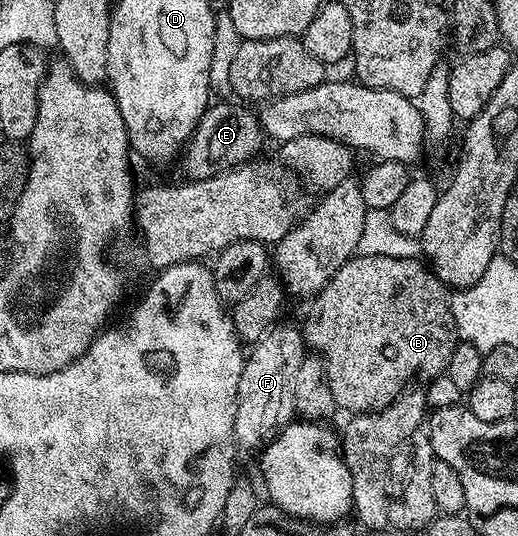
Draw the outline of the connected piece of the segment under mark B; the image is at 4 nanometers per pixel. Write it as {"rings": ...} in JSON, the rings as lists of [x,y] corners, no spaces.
{"rings":[[[354,255],[349,258],[348,263],[339,267],[339,271],[335,271],[333,278],[322,287],[316,297],[312,298],[310,305],[313,306],[310,307],[309,314],[305,317],[305,325],[303,324],[305,344],[325,362],[325,378],[331,387],[331,395],[335,395],[338,410],[341,411],[345,411],[345,409],[353,409],[349,411],[376,411],[387,407],[400,393],[404,393],[410,388],[409,380],[420,369],[425,379],[442,376],[449,368],[451,351],[455,351],[455,347],[459,343],[455,319],[453,318],[450,290],[437,278],[437,274],[424,260],[415,257],[391,259],[385,255],[367,255],[366,257]]]}

